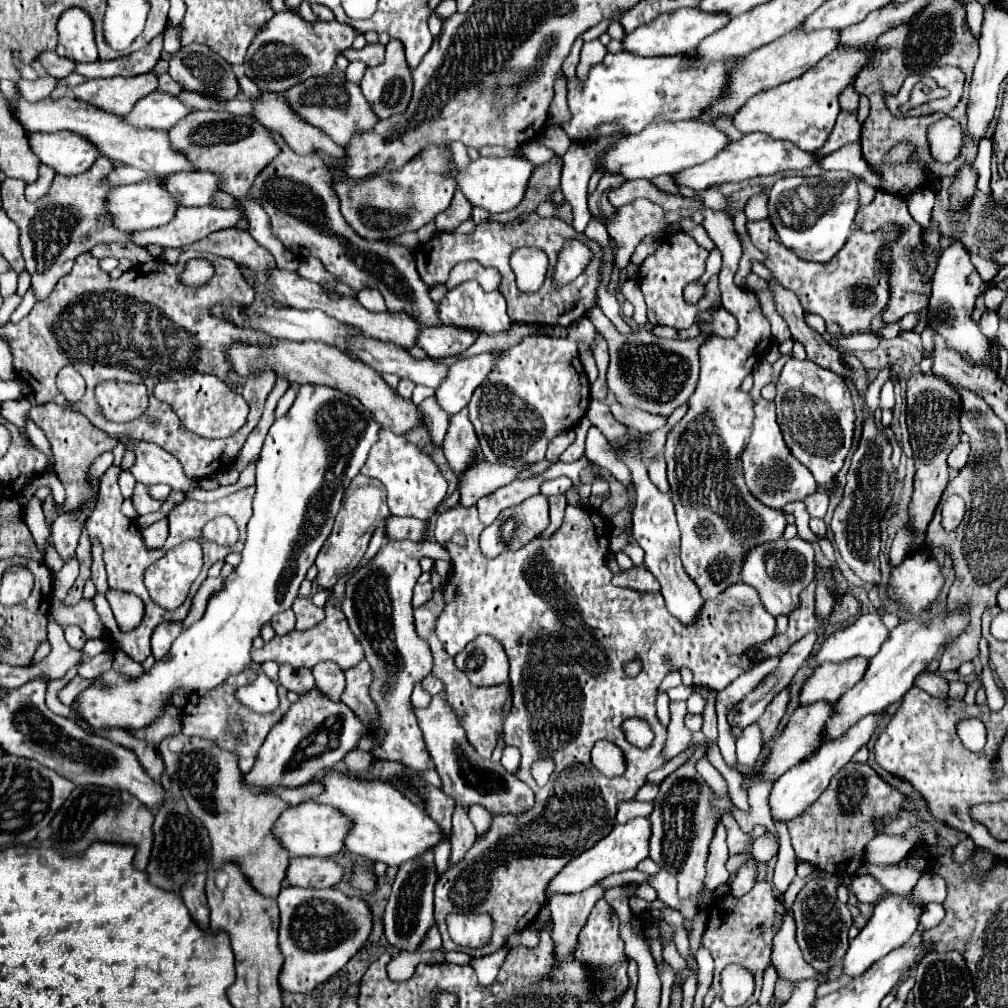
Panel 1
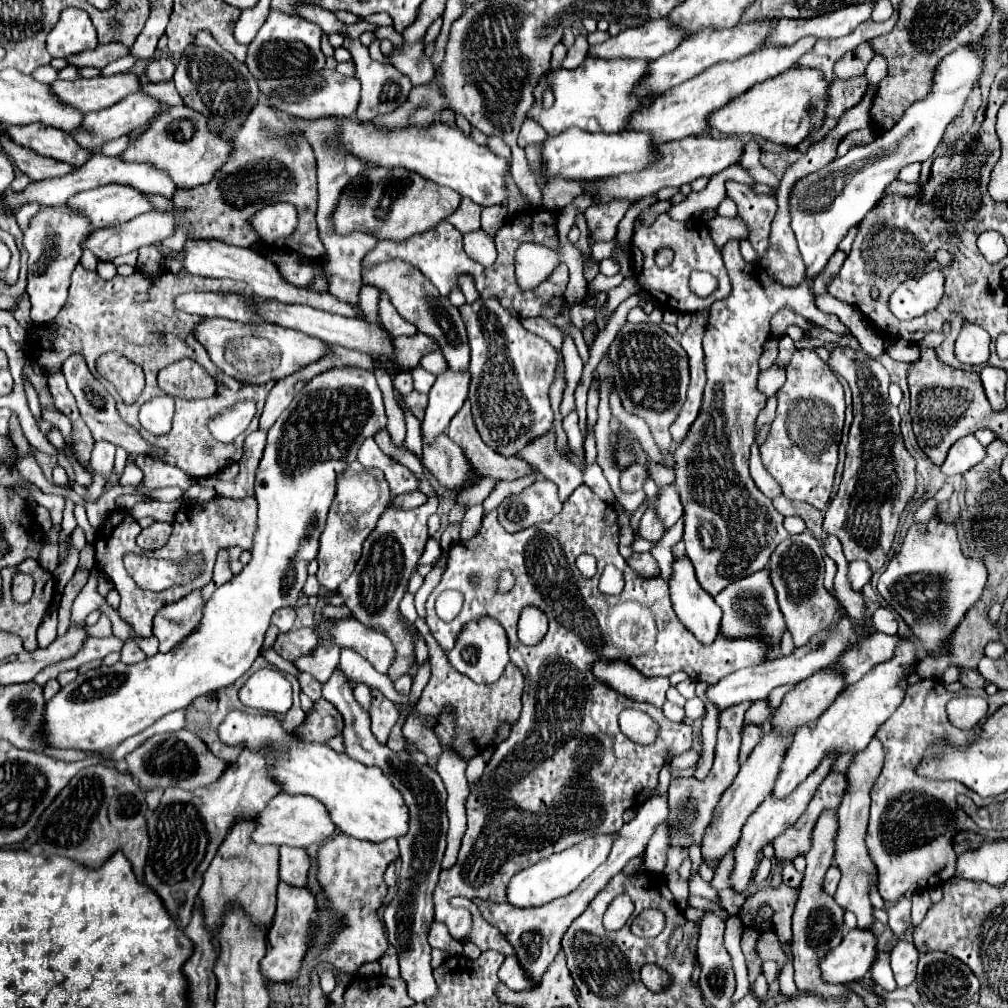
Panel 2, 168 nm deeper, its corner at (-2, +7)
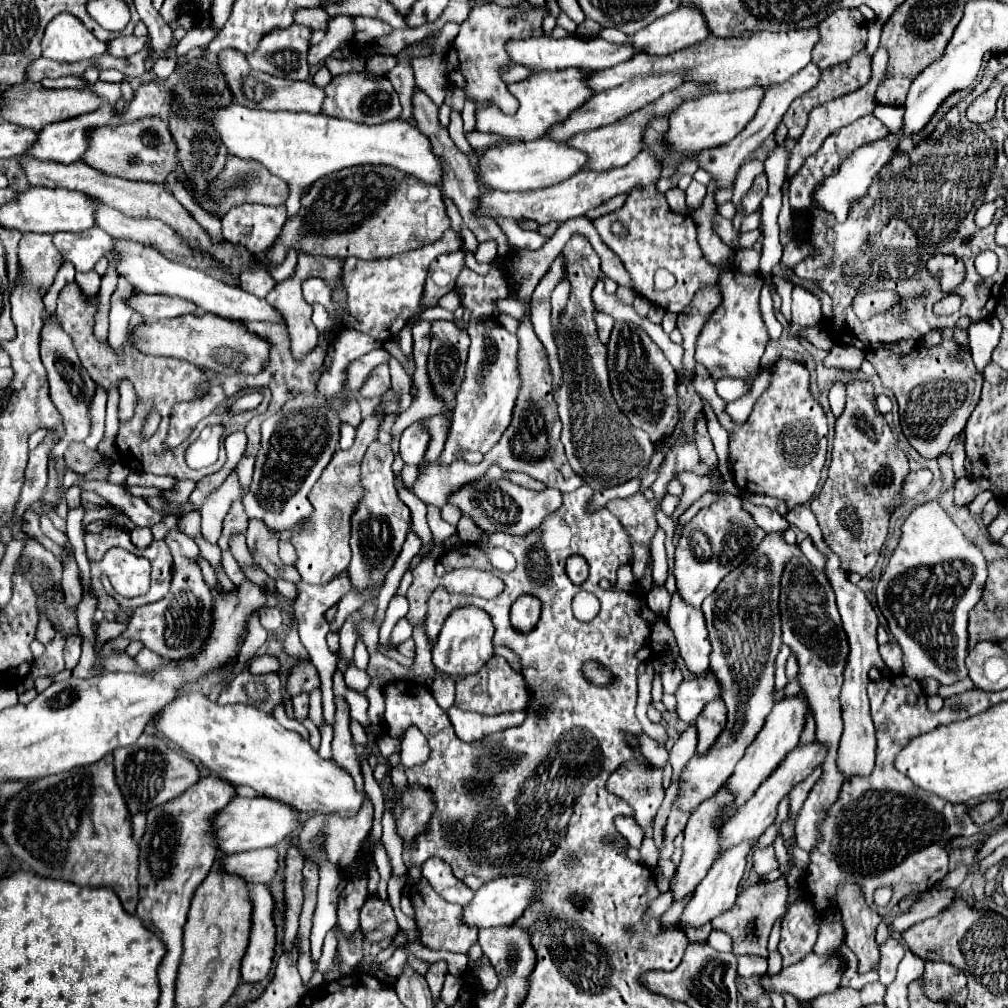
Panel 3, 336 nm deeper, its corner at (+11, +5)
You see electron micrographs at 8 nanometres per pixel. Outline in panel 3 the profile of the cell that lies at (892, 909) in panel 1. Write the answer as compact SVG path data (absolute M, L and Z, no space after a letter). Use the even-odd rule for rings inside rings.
M811 953L805 959L801 959L799 963L783 967L777 975L759 975L757 985L767 993L789 993L795 999L809 1001L809 999L815 999L821 993L837 991L837 979L839 977L841 977L841 959L837 959L837 955L829 953L829 955L819 957L819 955Z

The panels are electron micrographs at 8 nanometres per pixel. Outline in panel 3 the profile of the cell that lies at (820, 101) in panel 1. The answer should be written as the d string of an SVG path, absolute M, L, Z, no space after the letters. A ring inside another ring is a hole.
M751 87L749 91L733 93L705 93L697 99L687 99L667 117L669 129L665 133L665 147L681 155L697 155L705 149L715 149L727 145L743 127L753 119L757 103L763 99L761 87Z

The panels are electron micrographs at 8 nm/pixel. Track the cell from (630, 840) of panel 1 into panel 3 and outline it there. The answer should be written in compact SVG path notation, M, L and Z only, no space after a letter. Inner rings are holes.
M499 877L485 883L481 889L475 891L473 899L463 907L461 923L467 927L497 927L497 925L511 925L513 919L521 917L521 911L529 905L531 897L537 895L539 885L533 883L529 877Z

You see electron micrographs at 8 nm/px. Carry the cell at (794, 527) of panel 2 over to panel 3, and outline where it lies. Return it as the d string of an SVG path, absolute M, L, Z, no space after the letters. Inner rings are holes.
M743 497L743 509L749 511L751 517L755 519L755 523L757 523L763 531L767 531L767 533L773 533L773 531L785 531L785 529L789 527L789 523L787 523L777 511L773 511L773 509L769 509L769 507L753 505L753 503L747 501L745 497Z

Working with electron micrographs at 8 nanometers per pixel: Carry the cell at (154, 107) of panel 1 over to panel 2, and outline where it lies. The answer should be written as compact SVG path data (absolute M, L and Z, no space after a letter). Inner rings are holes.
M142 91L132 93L132 95L128 95L126 99L118 101L114 107L102 109L102 111L98 111L98 113L86 113L86 115L84 115L84 129L78 131L78 133L74 135L74 139L76 139L82 147L94 151L96 147L100 147L100 145L104 145L104 143L108 143L108 141L112 141L112 139L116 139L116 137L122 137L122 135L132 133L134 129L146 127L146 125L160 113L160 109L162 109L162 103L160 103L158 99L154 99L152 95L142 93Z

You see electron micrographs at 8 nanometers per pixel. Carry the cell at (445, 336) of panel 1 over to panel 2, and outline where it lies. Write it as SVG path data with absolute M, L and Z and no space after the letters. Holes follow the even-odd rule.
M416 333L412 337L396 337L394 345L398 345L398 357L394 357L394 361L398 365L406 367L416 367L418 361L430 353L430 351L440 351L440 345L436 343L436 339L432 339L426 333Z

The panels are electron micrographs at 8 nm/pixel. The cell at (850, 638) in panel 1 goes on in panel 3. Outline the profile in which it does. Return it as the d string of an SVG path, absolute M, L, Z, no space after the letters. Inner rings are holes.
M707 675L703 679L683 681L681 687L675 691L675 697L677 697L675 713L685 723L693 723L697 719L697 715L701 713L701 707L705 707L705 703L709 703L709 699L715 699L719 695L721 695L721 687L717 681L711 679L711 675Z

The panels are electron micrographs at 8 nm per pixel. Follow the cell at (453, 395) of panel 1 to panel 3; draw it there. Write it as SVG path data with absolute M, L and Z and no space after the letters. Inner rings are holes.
M417 421L409 425L399 439L399 455L405 465L419 465L421 455L425 455L425 443L429 441L429 435L425 435L423 421Z

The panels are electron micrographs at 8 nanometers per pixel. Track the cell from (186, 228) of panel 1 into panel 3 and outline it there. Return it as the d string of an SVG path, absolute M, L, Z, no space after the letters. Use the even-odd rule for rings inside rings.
M99 227L81 233L55 233L53 245L61 253L63 261L73 263L77 271L91 271L111 247L111 235Z

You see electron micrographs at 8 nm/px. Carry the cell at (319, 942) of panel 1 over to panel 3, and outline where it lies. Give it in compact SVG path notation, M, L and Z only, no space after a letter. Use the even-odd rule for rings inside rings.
M249 883L249 899L253 903L251 935L247 951L241 959L241 979L247 983L263 981L273 963L275 949L275 923L273 923L273 897L267 885Z

